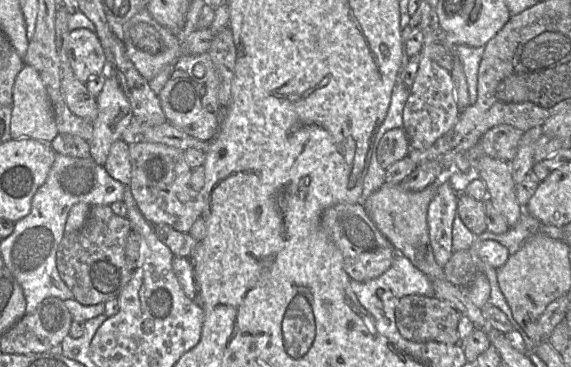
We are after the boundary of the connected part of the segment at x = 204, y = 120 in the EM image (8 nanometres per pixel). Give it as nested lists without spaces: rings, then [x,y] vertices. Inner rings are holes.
[[[182,51],[170,78],[158,94],[167,122],[197,139],[211,141],[220,125],[219,84],[217,70],[208,52],[191,55]]]

